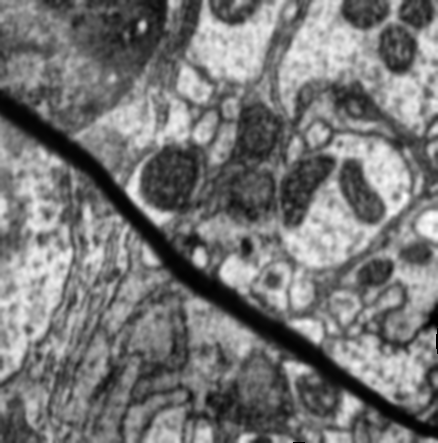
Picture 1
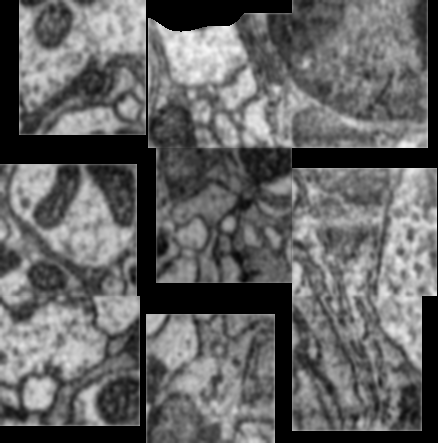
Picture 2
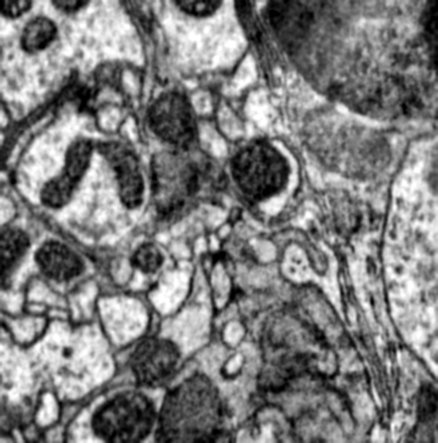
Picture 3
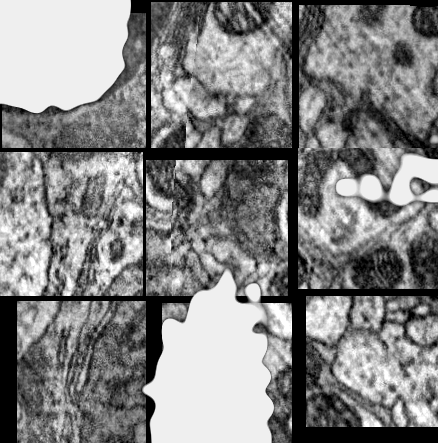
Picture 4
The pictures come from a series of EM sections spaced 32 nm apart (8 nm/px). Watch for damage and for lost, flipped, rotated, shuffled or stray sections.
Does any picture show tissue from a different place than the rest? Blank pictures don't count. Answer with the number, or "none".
none

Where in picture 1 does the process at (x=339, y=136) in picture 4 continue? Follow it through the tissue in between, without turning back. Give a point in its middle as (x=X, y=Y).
(x=318, y=135)

